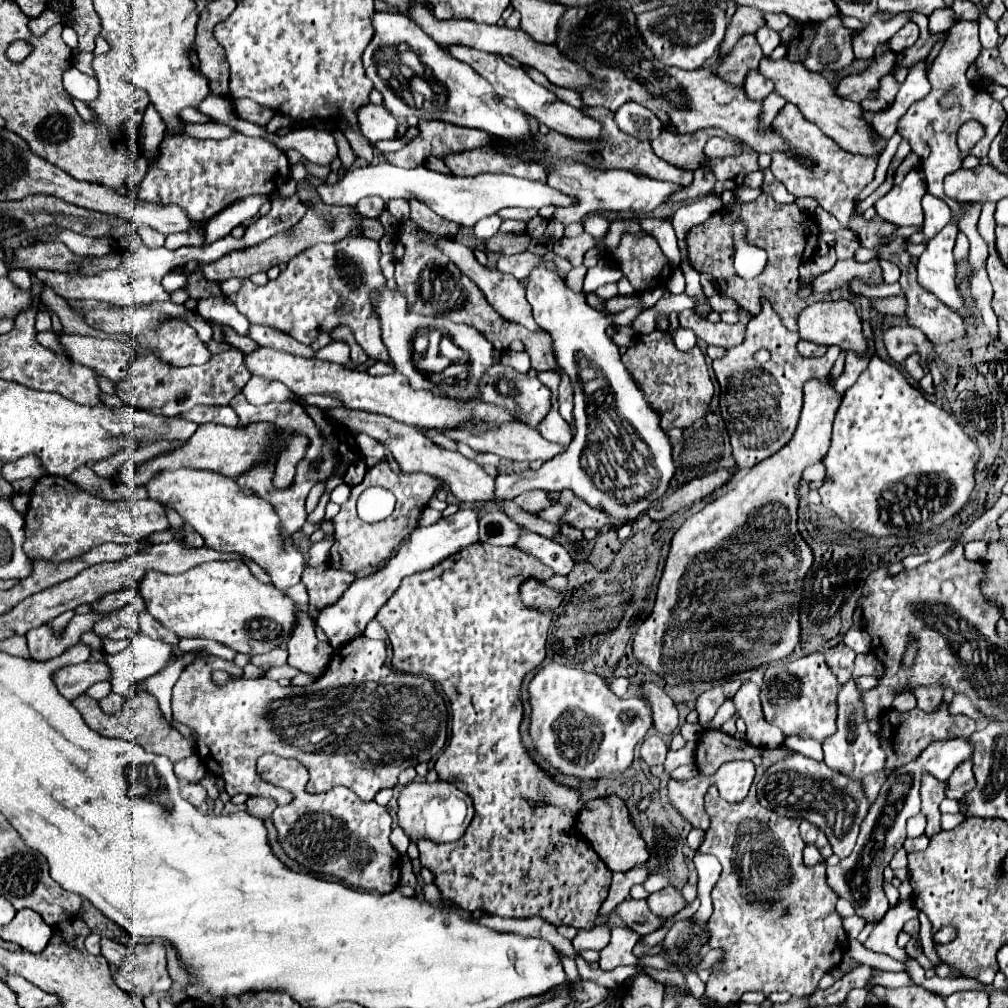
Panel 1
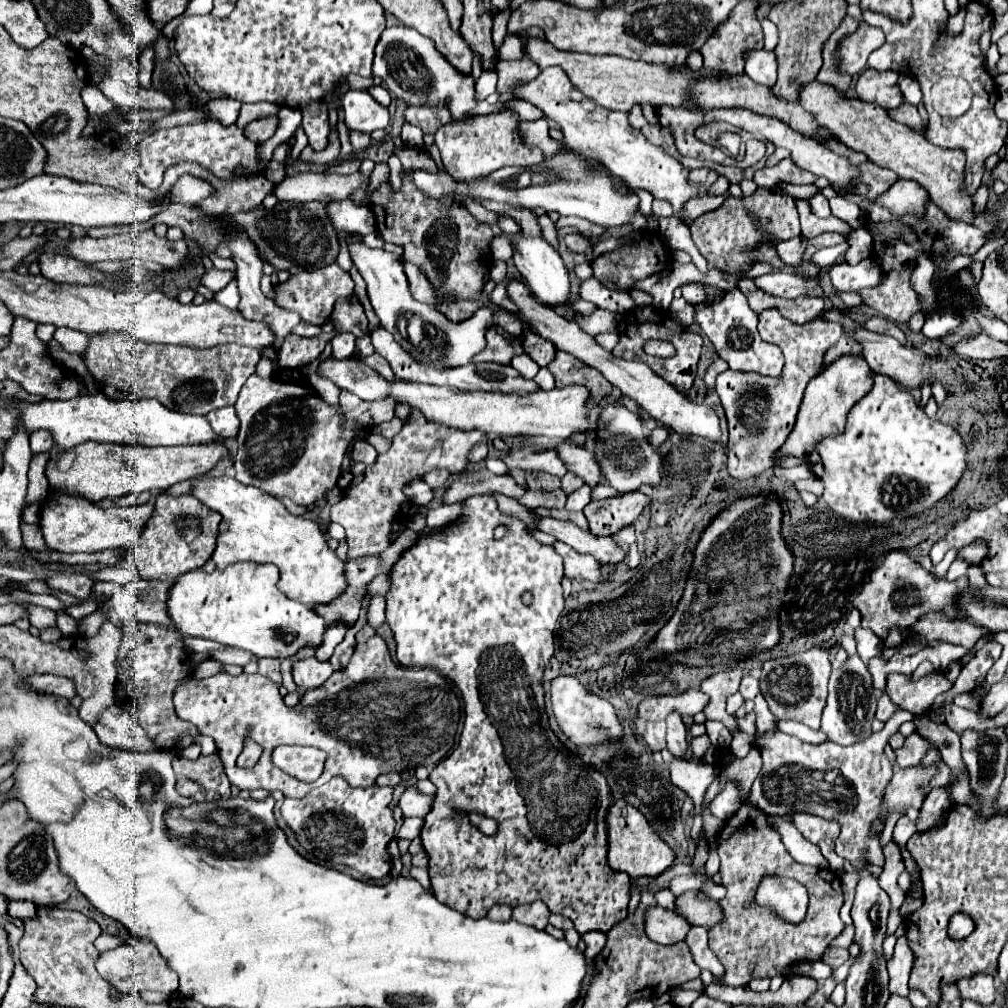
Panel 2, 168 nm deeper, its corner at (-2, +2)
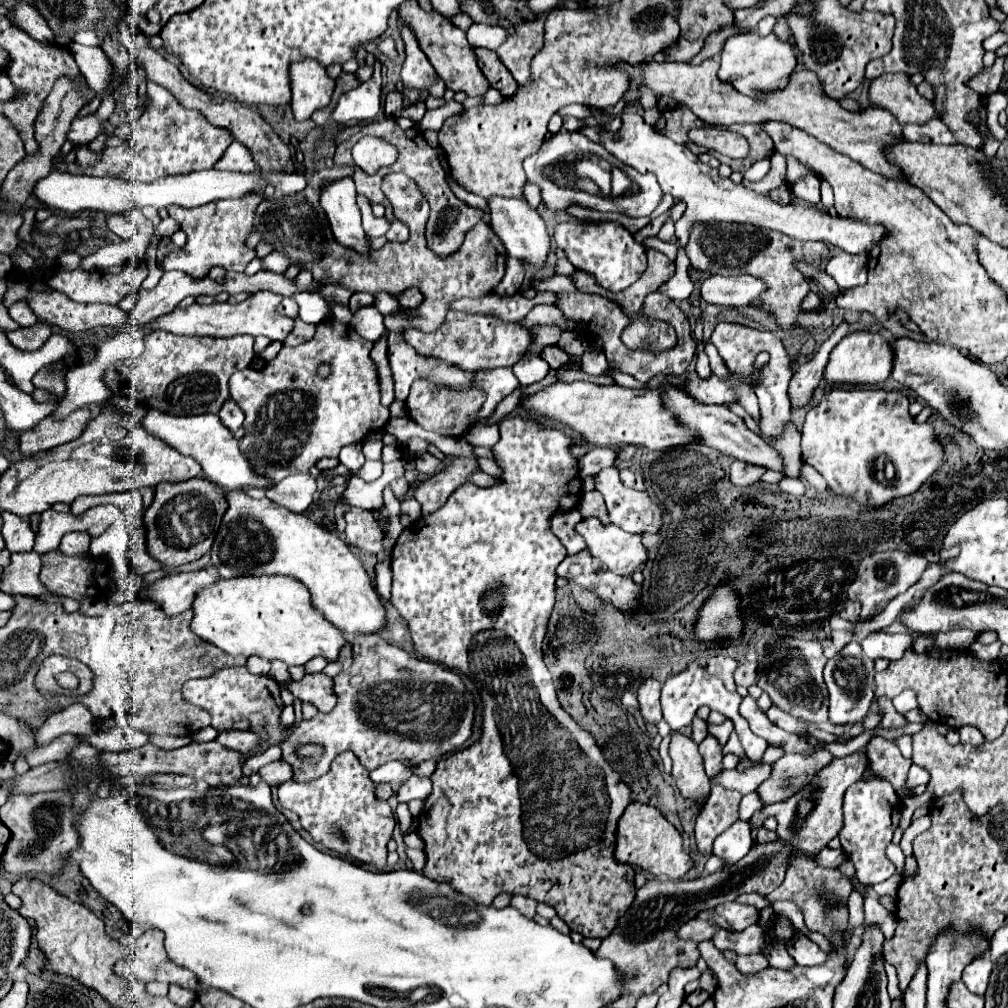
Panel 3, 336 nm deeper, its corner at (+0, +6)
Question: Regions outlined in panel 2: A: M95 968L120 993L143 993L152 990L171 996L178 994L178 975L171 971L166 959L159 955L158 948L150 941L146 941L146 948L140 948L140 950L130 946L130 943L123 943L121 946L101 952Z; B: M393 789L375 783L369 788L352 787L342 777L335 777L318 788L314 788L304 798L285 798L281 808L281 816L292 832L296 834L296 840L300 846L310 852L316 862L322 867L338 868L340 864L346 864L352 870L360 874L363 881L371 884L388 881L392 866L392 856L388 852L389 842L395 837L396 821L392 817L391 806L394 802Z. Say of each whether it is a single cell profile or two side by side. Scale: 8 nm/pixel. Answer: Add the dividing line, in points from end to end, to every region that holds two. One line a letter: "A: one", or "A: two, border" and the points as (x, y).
A: one
B: one

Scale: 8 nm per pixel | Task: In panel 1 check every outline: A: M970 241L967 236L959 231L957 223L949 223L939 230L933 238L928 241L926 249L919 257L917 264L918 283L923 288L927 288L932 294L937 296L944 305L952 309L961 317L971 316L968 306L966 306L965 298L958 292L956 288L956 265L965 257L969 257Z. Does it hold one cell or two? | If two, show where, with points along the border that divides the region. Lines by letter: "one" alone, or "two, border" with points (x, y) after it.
A: two, border (958, 230), (951, 250), (956, 263)

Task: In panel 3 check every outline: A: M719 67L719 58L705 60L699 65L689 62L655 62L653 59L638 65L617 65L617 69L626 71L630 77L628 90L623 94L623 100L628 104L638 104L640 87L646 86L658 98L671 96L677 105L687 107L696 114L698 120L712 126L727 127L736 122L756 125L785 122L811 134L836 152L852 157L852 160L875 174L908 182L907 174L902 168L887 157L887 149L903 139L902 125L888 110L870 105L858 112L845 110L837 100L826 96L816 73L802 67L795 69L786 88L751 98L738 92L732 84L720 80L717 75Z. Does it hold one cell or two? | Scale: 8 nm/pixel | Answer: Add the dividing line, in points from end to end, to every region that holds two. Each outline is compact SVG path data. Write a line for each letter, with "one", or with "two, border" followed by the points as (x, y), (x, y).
A: one

